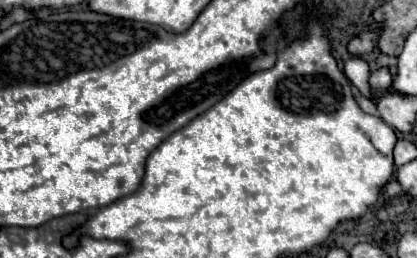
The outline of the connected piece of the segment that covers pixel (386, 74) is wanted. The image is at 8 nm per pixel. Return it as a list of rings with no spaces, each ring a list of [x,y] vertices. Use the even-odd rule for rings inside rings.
[[[380,67],[380,69],[376,69],[372,75],[370,75],[370,89],[372,91],[380,91],[380,93],[384,93],[384,91],[388,91],[390,89],[390,85],[392,85],[392,75],[390,75],[390,71],[386,69],[386,67]]]

